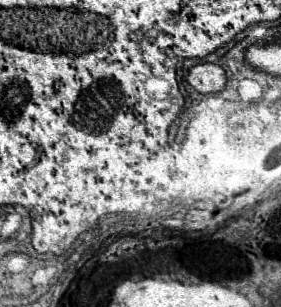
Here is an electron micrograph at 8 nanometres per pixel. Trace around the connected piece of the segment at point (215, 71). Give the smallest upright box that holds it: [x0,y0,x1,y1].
[188,64,226,94]

